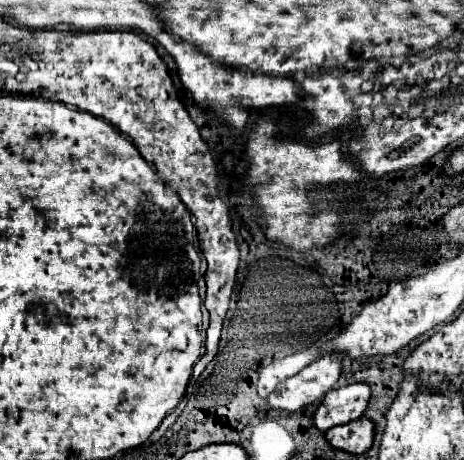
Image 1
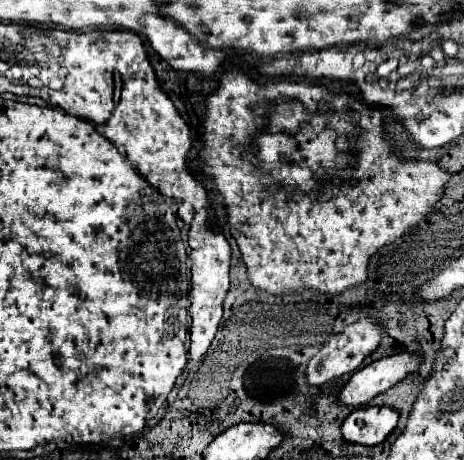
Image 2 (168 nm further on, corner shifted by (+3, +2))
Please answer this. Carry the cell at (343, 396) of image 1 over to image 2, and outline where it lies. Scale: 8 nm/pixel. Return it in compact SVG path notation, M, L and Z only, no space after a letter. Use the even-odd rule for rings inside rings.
M397 352L357 370L339 390L339 402L347 406L365 406L377 394L393 388L405 376L417 372L421 358L413 352Z

